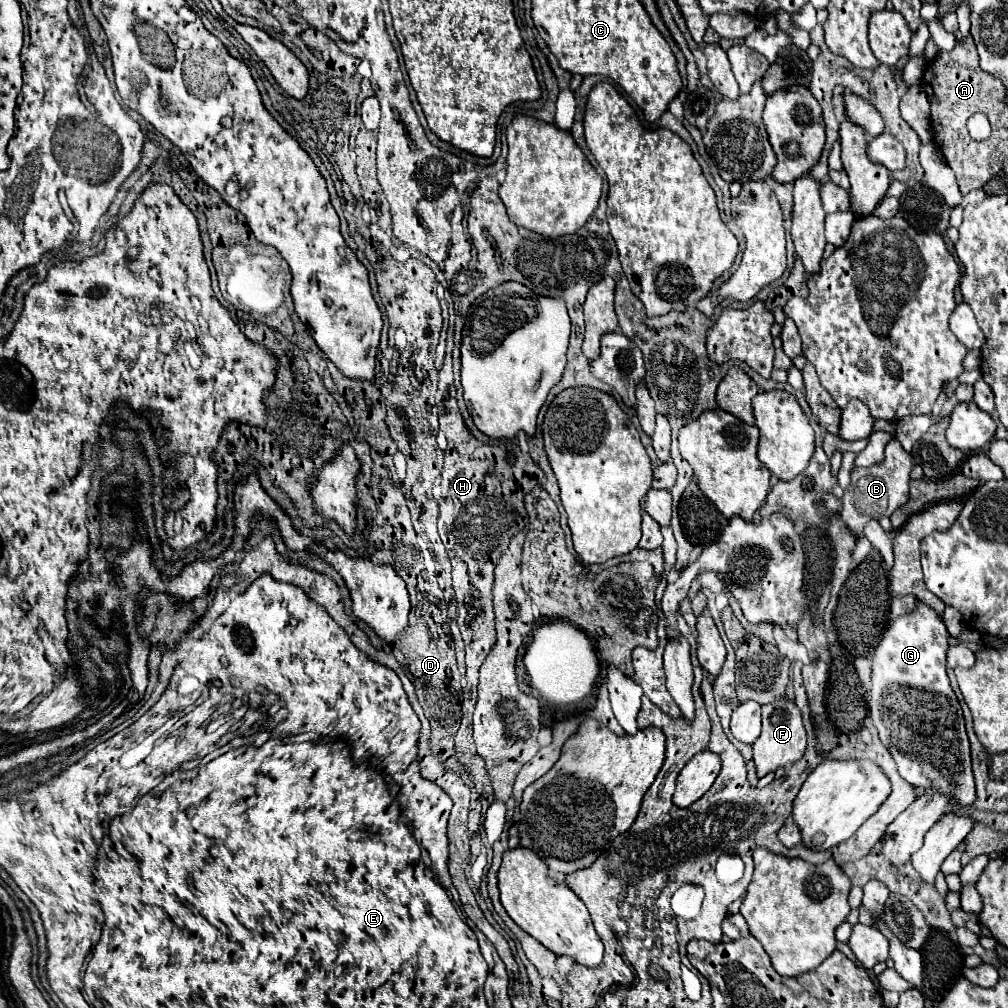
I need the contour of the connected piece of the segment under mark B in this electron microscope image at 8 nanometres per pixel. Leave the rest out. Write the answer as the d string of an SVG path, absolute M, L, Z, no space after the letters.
M894 438L886 444L884 462L872 468L852 468L850 484L842 498L842 518L852 532L862 534L868 520L878 520L880 516L890 516L908 500L908 482L910 482L912 458L902 450L900 442Z

